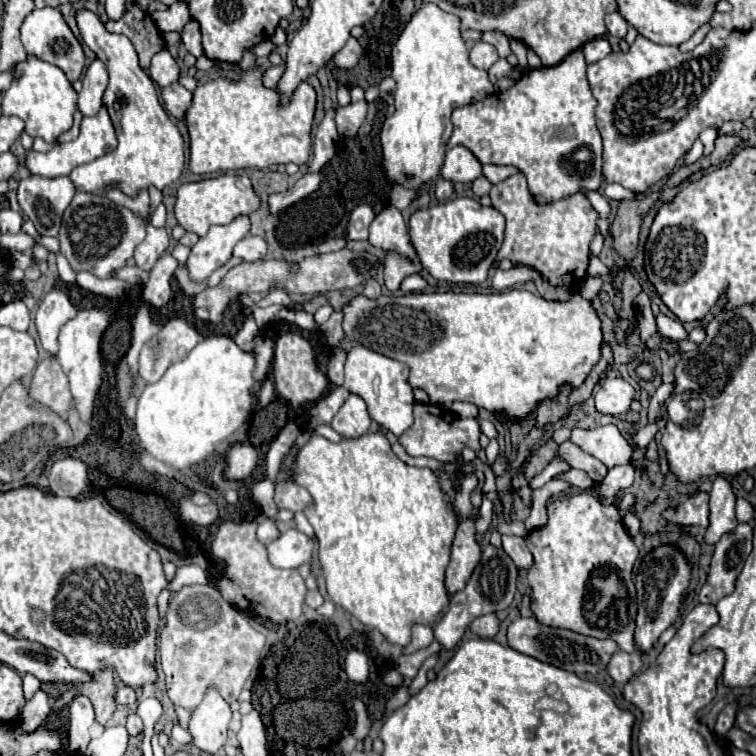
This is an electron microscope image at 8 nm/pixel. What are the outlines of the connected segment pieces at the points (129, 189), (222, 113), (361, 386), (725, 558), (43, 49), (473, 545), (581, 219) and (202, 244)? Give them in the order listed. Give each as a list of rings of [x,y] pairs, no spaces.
[[[89,10],[77,12],[77,24],[85,44],[109,70],[109,86],[103,94],[103,106],[108,108],[115,124],[117,148],[89,164],[77,166],[69,174],[73,186],[81,192],[97,196],[105,196],[111,188],[117,188],[127,196],[137,196],[139,190],[147,190],[149,186],[163,190],[181,176],[185,166],[183,138],[179,130],[163,110],[153,80],[141,70],[137,52],[133,52],[133,44],[129,44],[129,38],[121,34],[109,34],[103,28],[99,16]]]
[[[245,54],[241,60],[243,66],[243,78],[239,80],[225,80],[217,78],[207,84],[201,84],[193,92],[191,106],[185,110],[185,126],[189,130],[191,138],[191,162],[189,170],[193,174],[215,174],[215,172],[229,172],[229,170],[241,170],[241,168],[271,168],[277,164],[305,164],[311,154],[311,124],[315,114],[315,90],[305,82],[297,92],[293,94],[293,100],[289,108],[279,106],[277,90],[265,90],[261,86],[263,70],[259,70],[253,62],[251,54]]]
[[[355,346],[349,354],[347,354],[347,362],[345,362],[345,388],[351,394],[357,394],[365,400],[367,404],[367,412],[369,416],[389,428],[395,436],[399,436],[401,432],[405,432],[405,428],[409,428],[413,424],[413,390],[409,388],[409,368],[405,368],[405,364],[391,360],[387,356],[381,356],[365,346]]]
[[[741,522],[733,532],[729,532],[729,536],[723,536],[715,544],[707,582],[699,592],[701,604],[717,604],[723,596],[735,590],[735,582],[751,552],[751,540],[753,540],[751,524]]]
[[[41,8],[41,10],[33,10],[23,26],[21,26],[21,42],[27,50],[27,54],[31,56],[37,56],[39,60],[43,62],[49,62],[49,64],[55,64],[59,66],[67,78],[71,82],[79,80],[81,72],[83,72],[83,64],[85,64],[85,54],[83,54],[83,48],[81,44],[77,42],[77,38],[73,36],[71,28],[67,26],[63,14],[57,10],[57,8]]]
[[[461,520],[455,540],[453,540],[453,552],[451,562],[447,566],[447,590],[449,594],[465,588],[465,580],[473,574],[473,568],[477,566],[481,558],[481,544],[475,540],[475,522],[473,520]]]
[[[519,172],[491,188],[493,208],[505,216],[505,240],[499,250],[499,260],[509,258],[515,264],[525,264],[541,272],[553,284],[577,290],[585,280],[589,264],[589,244],[597,232],[599,214],[593,210],[585,194],[577,192],[567,198],[539,204],[527,186],[527,178]]]
[[[241,216],[227,226],[209,228],[209,234],[201,238],[197,246],[191,248],[191,254],[185,262],[185,268],[189,270],[189,278],[197,284],[207,282],[213,270],[225,266],[227,260],[231,260],[235,244],[249,234],[249,228],[251,222],[247,216]]]

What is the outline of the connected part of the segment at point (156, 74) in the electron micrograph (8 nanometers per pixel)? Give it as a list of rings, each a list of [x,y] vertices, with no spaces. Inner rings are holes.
[[[167,48],[157,52],[149,66],[149,76],[157,82],[157,86],[169,86],[179,80],[179,66]]]

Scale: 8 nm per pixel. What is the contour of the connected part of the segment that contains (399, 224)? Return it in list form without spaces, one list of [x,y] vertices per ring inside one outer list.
[[[395,206],[383,208],[373,218],[369,226],[369,242],[381,250],[395,250],[395,252],[401,252],[403,256],[417,258],[409,240],[407,224]]]

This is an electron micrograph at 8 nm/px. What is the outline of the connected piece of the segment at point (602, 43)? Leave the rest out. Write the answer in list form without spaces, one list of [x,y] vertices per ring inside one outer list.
[[[597,38],[597,40],[591,40],[591,42],[585,42],[581,46],[581,52],[585,56],[585,62],[587,64],[593,64],[601,58],[605,58],[609,52],[611,52],[611,46],[607,42],[607,38]]]

